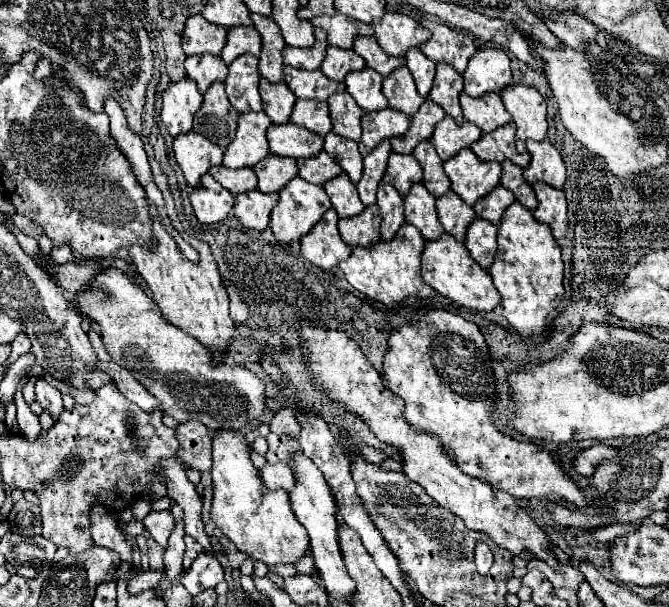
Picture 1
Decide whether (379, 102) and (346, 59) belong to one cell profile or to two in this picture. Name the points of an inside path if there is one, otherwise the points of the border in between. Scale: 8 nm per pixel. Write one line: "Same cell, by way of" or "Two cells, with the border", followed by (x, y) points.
Two cells, with the border (344, 82), (346, 75), (348, 75), (348, 73), (351, 73), (352, 71), (360, 71), (360, 69), (364, 69), (364, 67), (367, 66)

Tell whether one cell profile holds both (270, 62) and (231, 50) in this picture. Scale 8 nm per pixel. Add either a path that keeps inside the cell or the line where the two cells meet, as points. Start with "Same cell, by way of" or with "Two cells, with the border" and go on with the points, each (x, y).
Two cells, with the border (253, 26), (258, 30), (258, 33), (260, 33), (260, 37), (262, 38), (262, 50), (259, 57)

